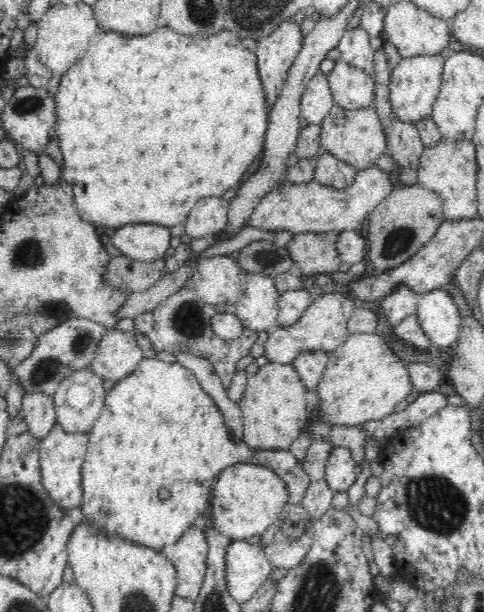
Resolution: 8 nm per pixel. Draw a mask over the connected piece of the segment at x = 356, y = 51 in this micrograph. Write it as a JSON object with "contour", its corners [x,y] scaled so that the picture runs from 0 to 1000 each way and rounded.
{"contour":[[[744,42],[719,47],[700,65],[702,98],[771,121],[775,82],[764,74],[762,56]]]}

